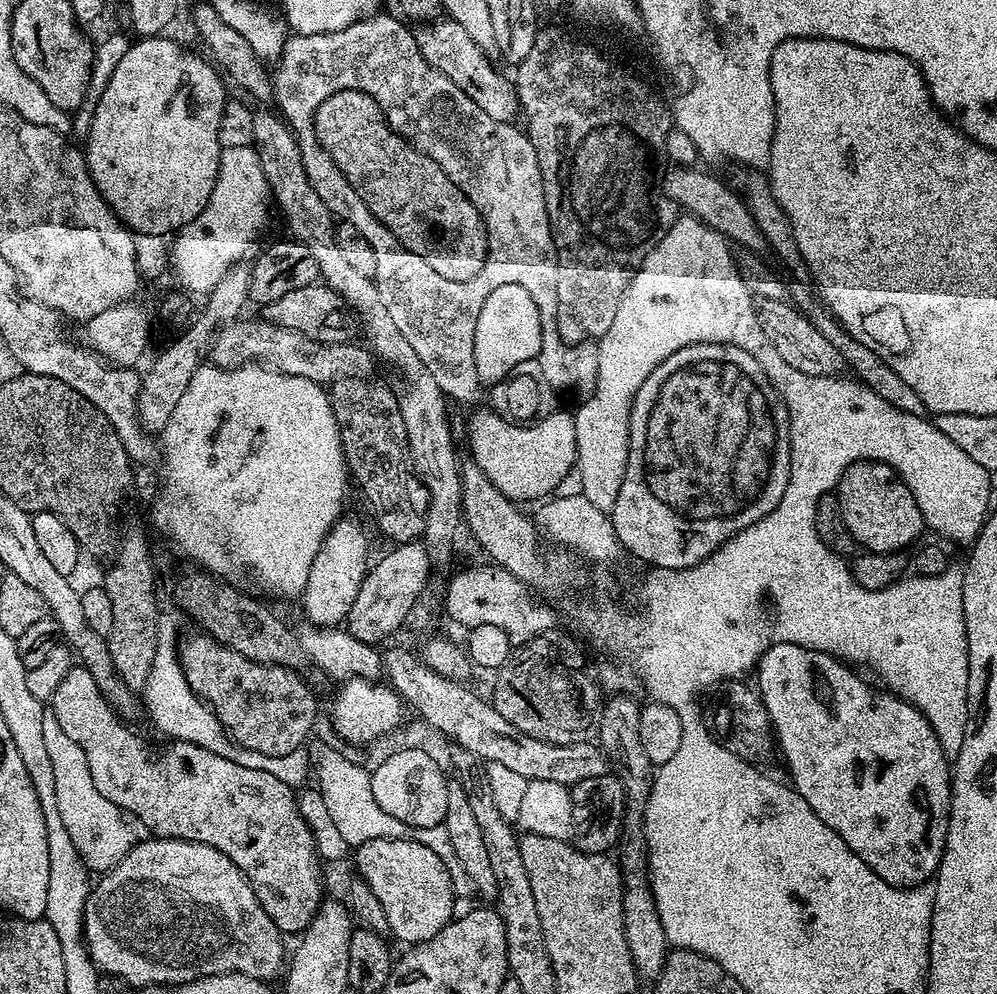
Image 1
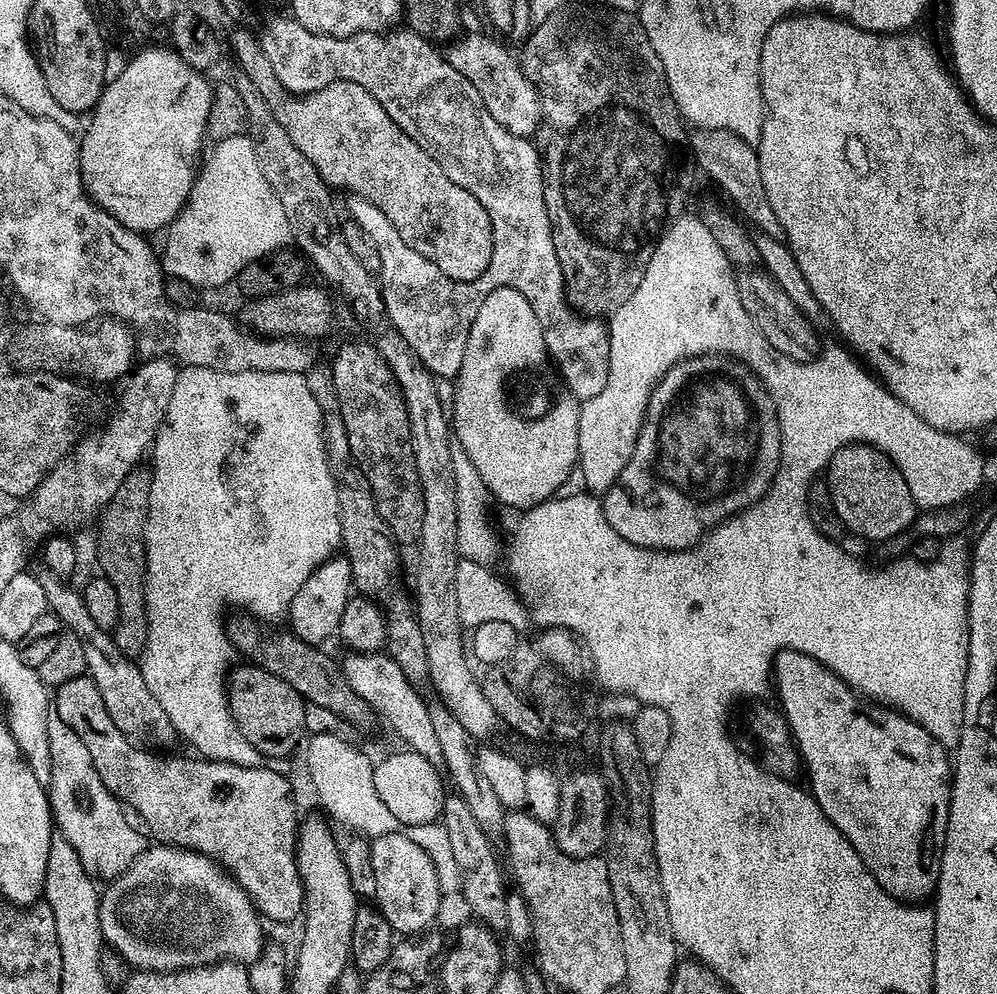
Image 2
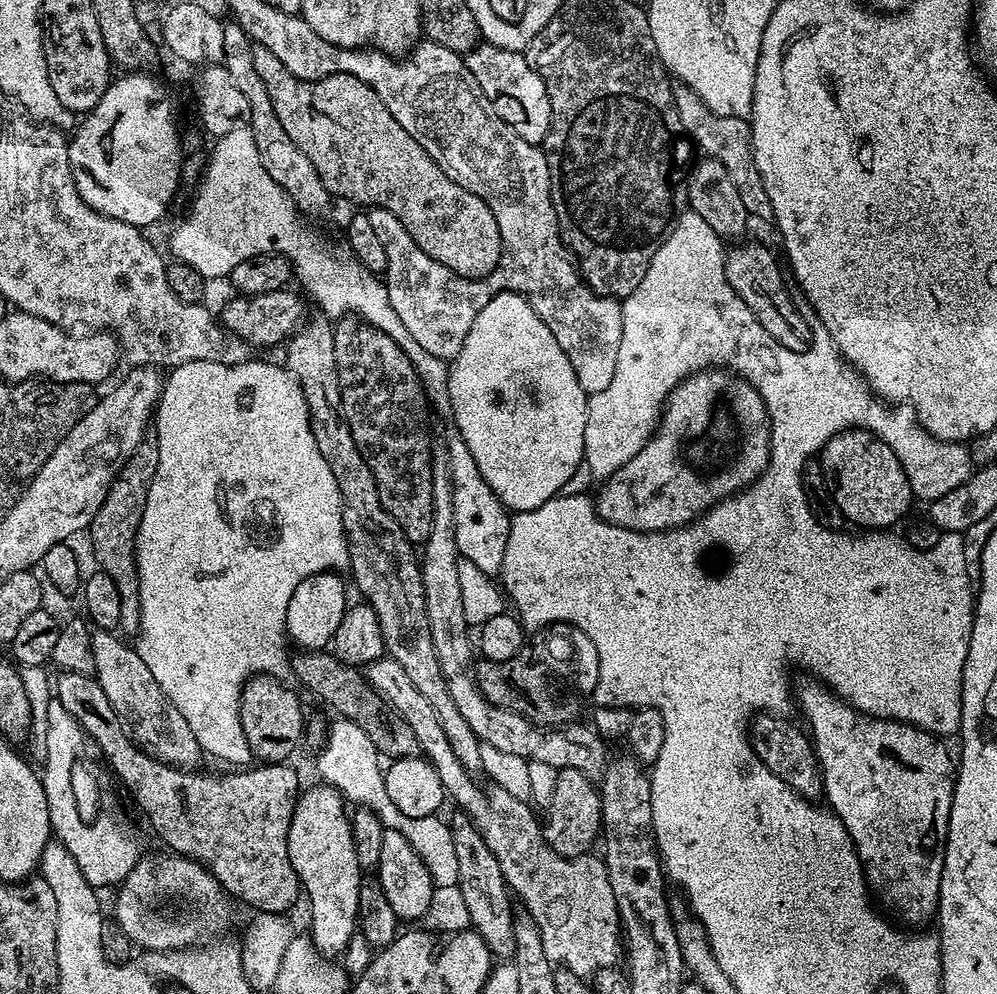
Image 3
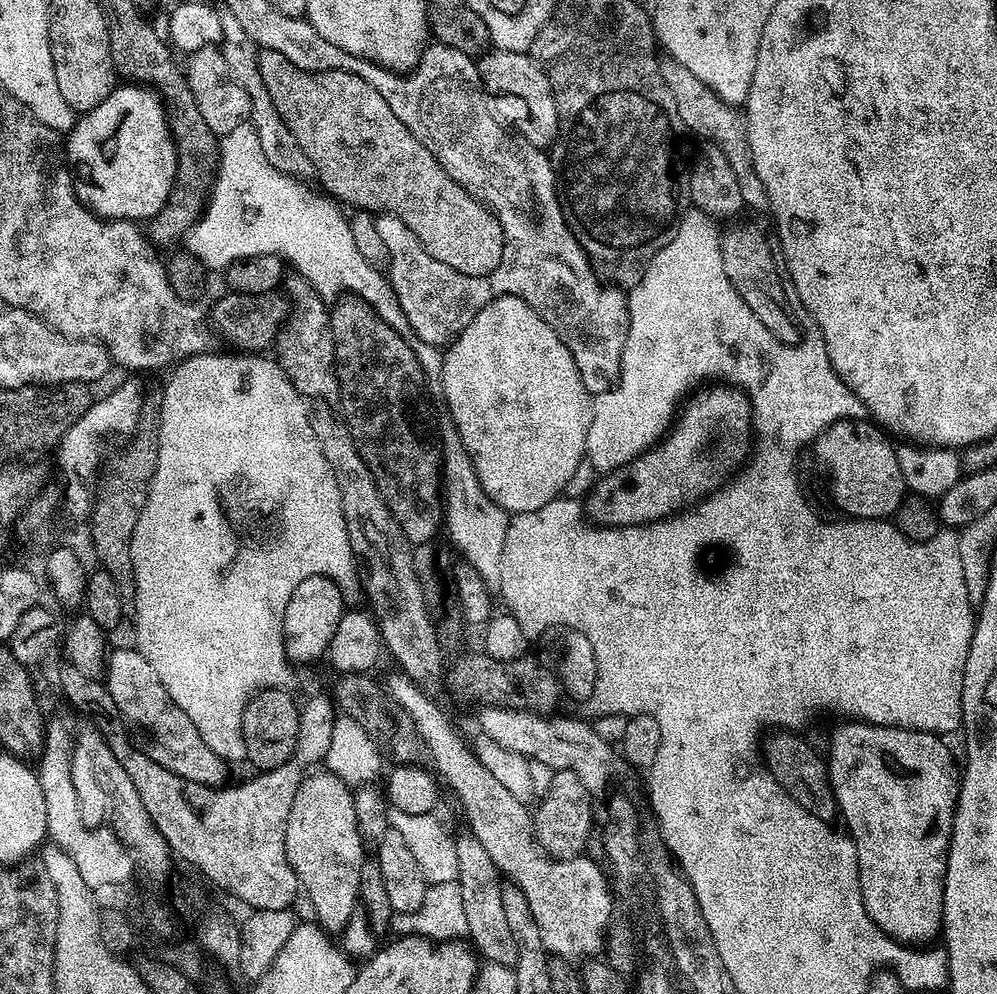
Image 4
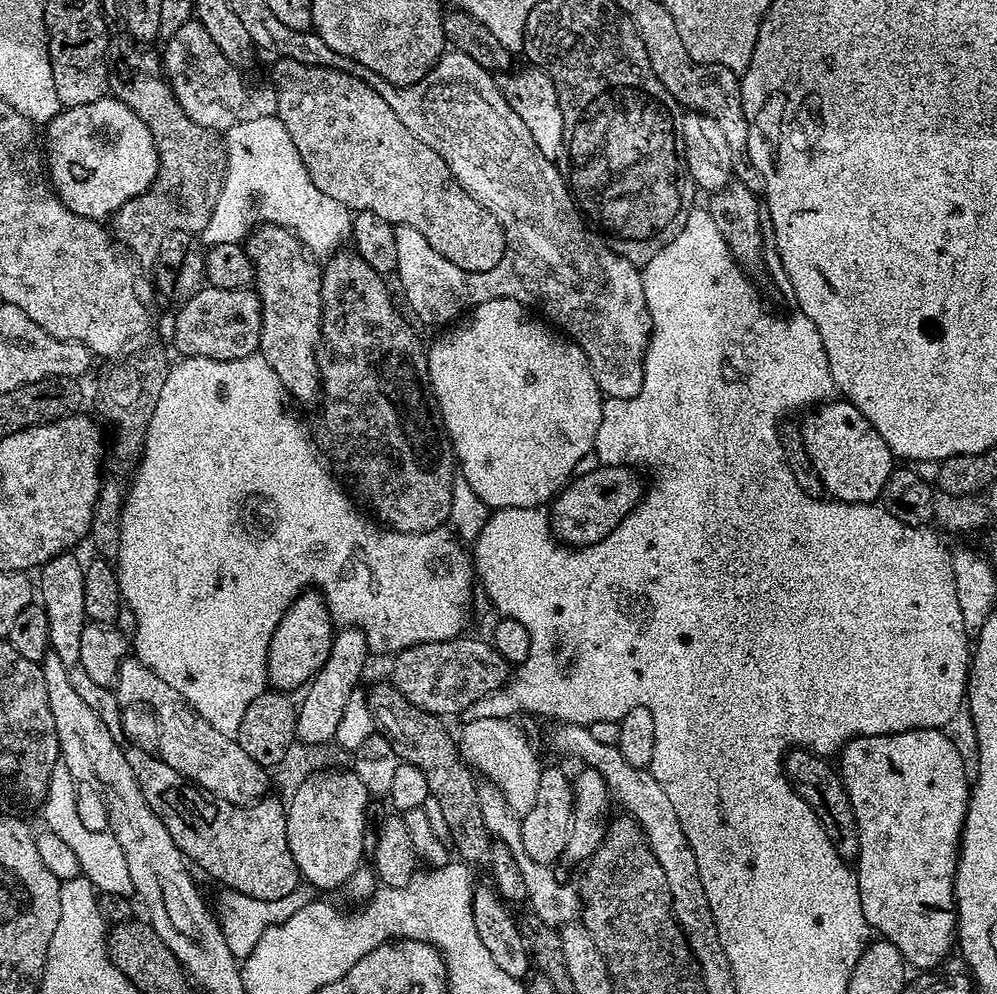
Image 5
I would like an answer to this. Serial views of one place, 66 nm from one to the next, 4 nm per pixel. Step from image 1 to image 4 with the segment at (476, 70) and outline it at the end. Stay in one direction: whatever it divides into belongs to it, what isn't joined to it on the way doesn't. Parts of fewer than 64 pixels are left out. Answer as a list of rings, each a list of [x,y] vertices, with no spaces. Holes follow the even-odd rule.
[[[489,50],[484,56],[479,57],[478,67],[485,93],[495,103],[496,100],[500,103],[499,115],[515,129],[523,140],[530,142],[535,148],[551,149],[551,144],[553,147],[558,140],[556,103],[548,75],[540,67],[540,63],[533,60],[528,52]]]

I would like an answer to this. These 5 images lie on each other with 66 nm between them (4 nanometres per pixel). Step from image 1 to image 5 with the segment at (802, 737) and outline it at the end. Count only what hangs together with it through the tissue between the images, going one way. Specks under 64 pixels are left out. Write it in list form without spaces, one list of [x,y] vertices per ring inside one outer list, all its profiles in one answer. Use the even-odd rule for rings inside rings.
[[[915,728],[905,732],[891,732],[885,736],[856,736],[844,745],[839,753],[838,771],[840,780],[844,784],[846,794],[850,798],[850,806],[854,810],[856,825],[860,831],[860,855],[854,861],[854,871],[858,890],[862,898],[862,914],[866,918],[869,929],[879,934],[889,944],[899,950],[901,956],[916,970],[936,970],[940,963],[948,956],[948,951],[953,951],[956,940],[956,914],[954,911],[954,897],[956,895],[956,861],[960,851],[960,835],[964,829],[964,819],[968,809],[970,795],[970,772],[964,769],[964,756],[960,748],[947,736],[947,731],[938,728]]]

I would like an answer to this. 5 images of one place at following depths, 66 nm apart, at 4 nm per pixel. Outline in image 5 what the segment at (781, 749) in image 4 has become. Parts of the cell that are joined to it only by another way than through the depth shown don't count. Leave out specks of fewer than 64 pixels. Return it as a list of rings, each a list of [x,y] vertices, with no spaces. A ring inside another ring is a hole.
[[[793,748],[784,757],[784,774],[795,792],[806,802],[806,806],[814,810],[818,822],[822,822],[822,830],[826,830],[826,838],[830,838],[837,854],[852,862],[860,855],[860,831],[856,825],[854,810],[850,806],[850,798],[840,780],[840,773],[833,765],[831,768],[828,764],[831,763],[825,757],[807,752],[805,748]]]

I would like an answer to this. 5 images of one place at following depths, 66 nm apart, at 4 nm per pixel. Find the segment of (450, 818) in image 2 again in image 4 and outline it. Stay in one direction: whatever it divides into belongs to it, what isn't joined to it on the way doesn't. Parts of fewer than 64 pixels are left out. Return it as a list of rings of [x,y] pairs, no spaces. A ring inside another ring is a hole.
[[[470,835],[455,839],[458,868],[455,883],[460,886],[462,894],[462,911],[466,913],[467,939],[485,957],[489,964],[515,965],[518,958],[518,942],[514,942],[514,934],[510,934],[510,925],[506,922],[502,907],[502,886],[504,880],[500,867],[486,854],[482,842]]]

